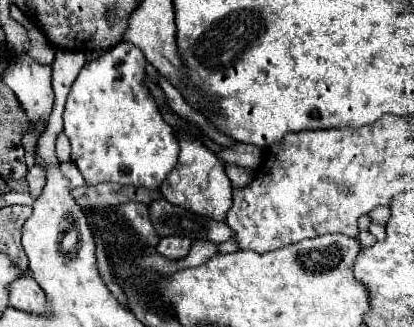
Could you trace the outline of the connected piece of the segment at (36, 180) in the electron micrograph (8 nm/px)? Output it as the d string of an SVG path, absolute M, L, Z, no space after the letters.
M32 166L30 170L28 170L28 174L26 174L26 182L28 182L28 194L32 196L32 198L38 198L40 196L40 192L42 192L42 188L44 188L44 172L42 172L42 168L38 168L38 166Z

